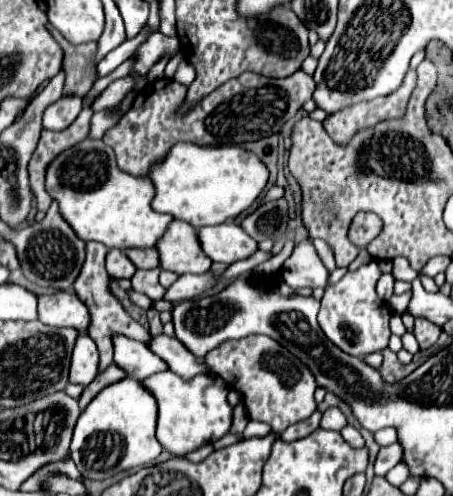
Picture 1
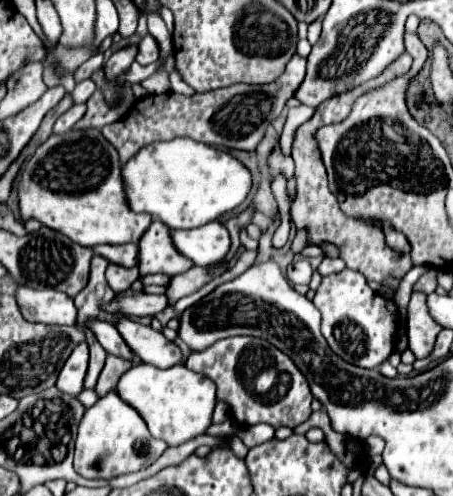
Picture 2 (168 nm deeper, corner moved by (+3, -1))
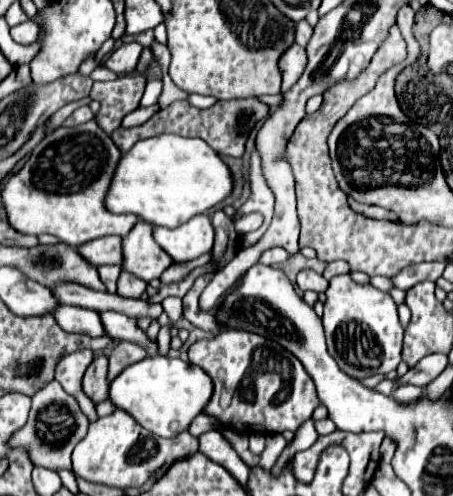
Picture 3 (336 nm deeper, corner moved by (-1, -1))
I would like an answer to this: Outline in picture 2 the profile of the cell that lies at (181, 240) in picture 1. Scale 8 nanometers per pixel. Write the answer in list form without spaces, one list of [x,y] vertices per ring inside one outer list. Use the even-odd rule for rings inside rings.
[[[153,221],[145,237],[139,241],[139,271],[179,275],[193,267],[193,261],[181,255],[171,239],[171,231],[161,221]]]

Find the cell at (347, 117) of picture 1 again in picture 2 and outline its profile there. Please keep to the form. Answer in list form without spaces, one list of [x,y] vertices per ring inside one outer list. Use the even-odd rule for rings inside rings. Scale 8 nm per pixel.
[[[405,53],[403,57],[399,57],[399,61],[395,61],[395,65],[387,67],[387,73],[383,73],[375,81],[369,81],[367,85],[361,85],[359,89],[351,89],[351,93],[341,93],[339,97],[331,97],[331,99],[323,101],[323,105],[317,107],[315,115],[297,129],[291,148],[291,157],[295,163],[294,176],[297,179],[297,197],[291,201],[291,219],[295,221],[297,229],[305,227],[309,231],[311,243],[329,241],[329,243],[337,245],[341,251],[341,259],[347,263],[347,267],[363,273],[369,281],[383,281],[383,277],[387,277],[387,275],[403,277],[411,269],[411,259],[409,259],[409,255],[395,255],[385,245],[385,237],[383,237],[381,229],[375,229],[357,219],[351,219],[339,209],[337,197],[329,191],[326,169],[317,142],[313,139],[313,133],[323,125],[343,121],[351,113],[357,97],[365,95],[371,89],[383,87],[387,81],[393,81],[393,79],[405,75],[409,69],[411,69],[411,55]]]

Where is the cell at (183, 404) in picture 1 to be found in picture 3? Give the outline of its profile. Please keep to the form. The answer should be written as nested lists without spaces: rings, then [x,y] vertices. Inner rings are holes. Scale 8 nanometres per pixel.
[[[145,357],[143,361],[125,367],[109,383],[111,403],[117,409],[127,411],[141,427],[159,437],[175,437],[185,431],[211,399],[211,391],[213,381],[203,369],[171,357]]]

